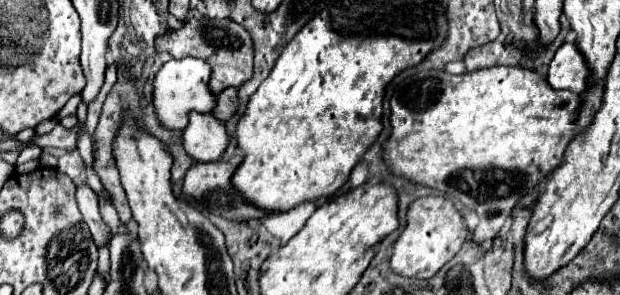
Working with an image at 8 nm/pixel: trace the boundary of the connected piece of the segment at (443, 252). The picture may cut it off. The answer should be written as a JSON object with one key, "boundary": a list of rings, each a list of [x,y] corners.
{"boundary":[[[421,197],[411,203],[407,211],[407,227],[393,245],[391,269],[405,277],[431,279],[453,255],[461,249],[467,239],[467,223],[457,207],[445,197]]]}

